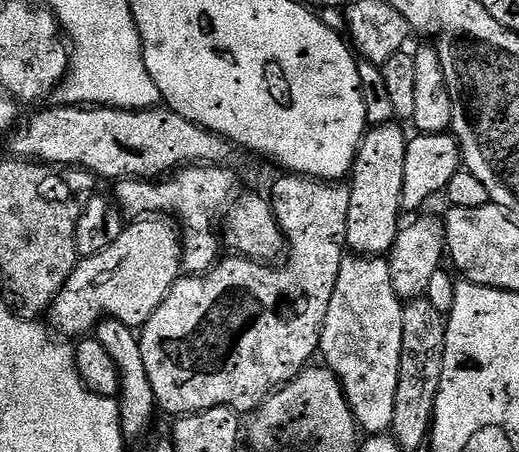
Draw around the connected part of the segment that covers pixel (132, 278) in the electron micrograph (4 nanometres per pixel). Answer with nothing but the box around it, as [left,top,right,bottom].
[51,217,183,337]

